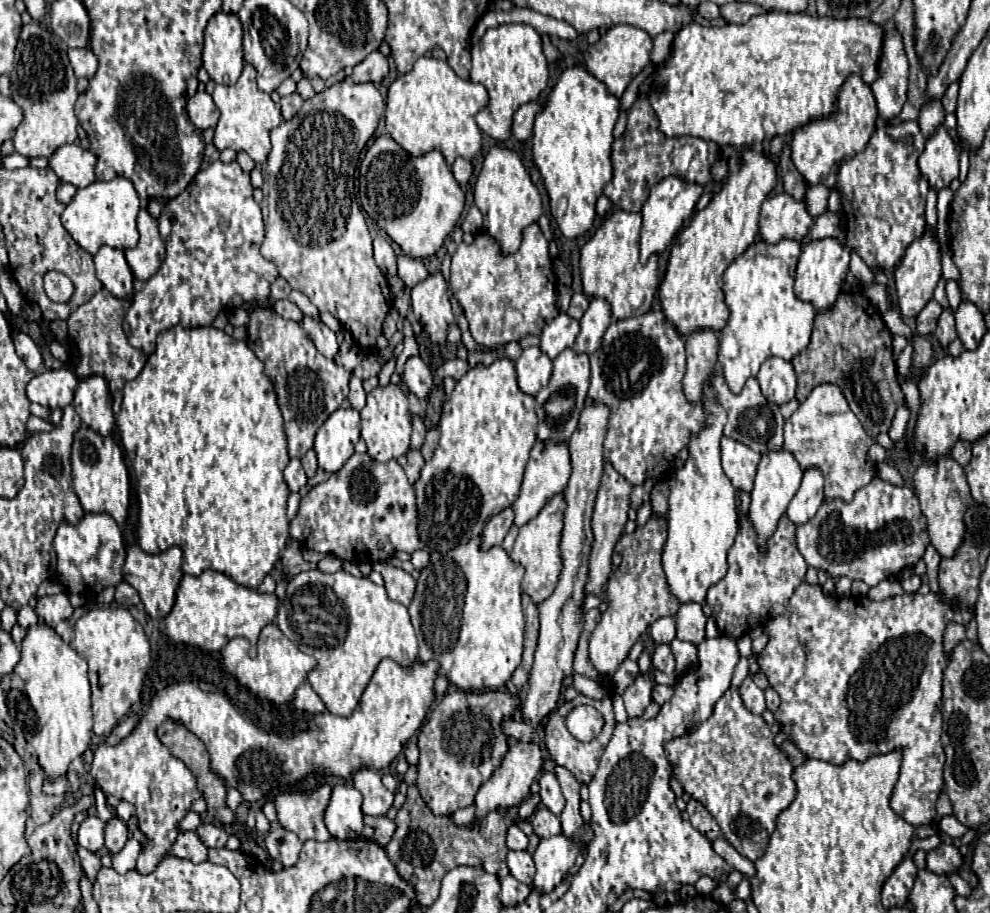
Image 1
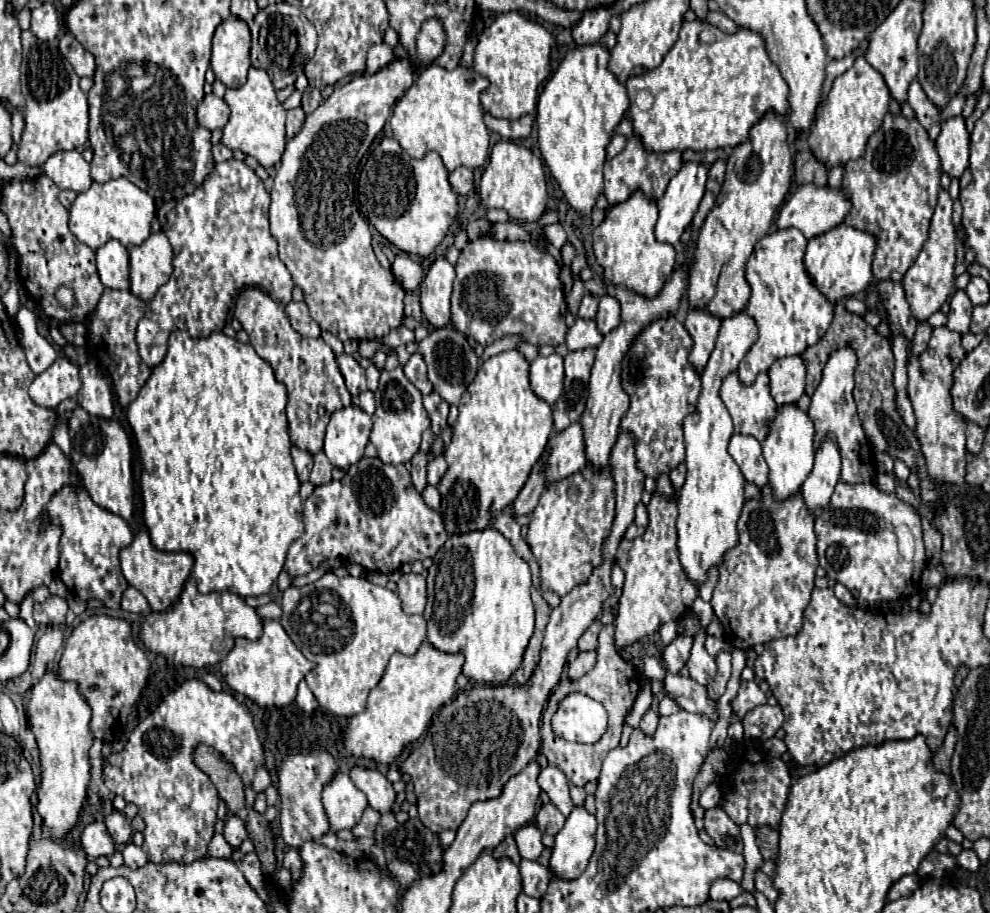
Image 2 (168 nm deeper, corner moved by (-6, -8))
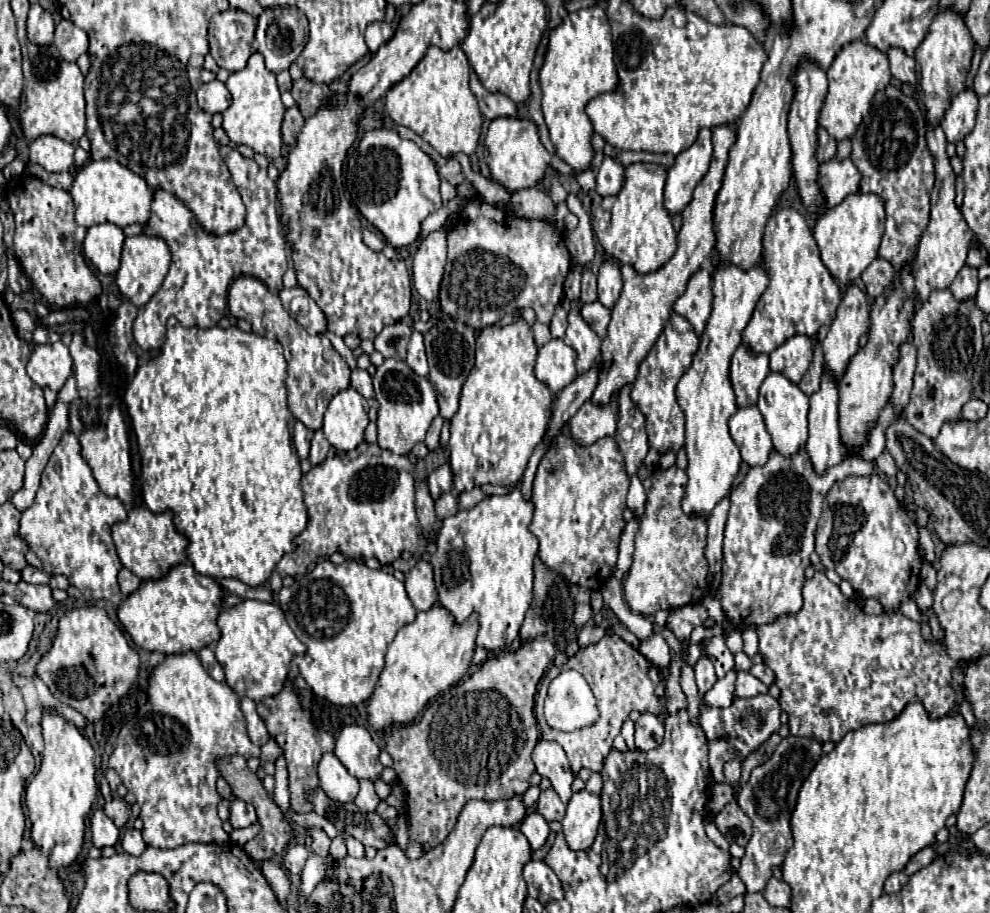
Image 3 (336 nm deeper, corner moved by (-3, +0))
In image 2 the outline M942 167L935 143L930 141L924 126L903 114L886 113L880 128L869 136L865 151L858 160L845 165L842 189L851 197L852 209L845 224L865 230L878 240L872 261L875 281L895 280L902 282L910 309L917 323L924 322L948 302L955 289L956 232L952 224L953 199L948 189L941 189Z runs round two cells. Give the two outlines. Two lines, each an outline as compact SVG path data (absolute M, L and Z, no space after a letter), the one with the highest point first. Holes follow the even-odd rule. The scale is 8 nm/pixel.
M886 113L880 128L869 136L865 151L858 160L850 160L845 165L842 189L851 197L852 209L847 214L845 224L865 230L878 240L872 261L875 281L895 280L901 282L906 271L914 264L924 243L928 240L931 219L941 190L942 167L935 143L930 141L924 126L903 114Z
M941 189L938 194L936 208L934 210L928 240L924 243L914 264L906 271L901 281L905 290L910 309L917 323L924 322L932 314L942 308L942 304L948 302L955 289L956 276L956 232L952 224L953 199L948 189Z

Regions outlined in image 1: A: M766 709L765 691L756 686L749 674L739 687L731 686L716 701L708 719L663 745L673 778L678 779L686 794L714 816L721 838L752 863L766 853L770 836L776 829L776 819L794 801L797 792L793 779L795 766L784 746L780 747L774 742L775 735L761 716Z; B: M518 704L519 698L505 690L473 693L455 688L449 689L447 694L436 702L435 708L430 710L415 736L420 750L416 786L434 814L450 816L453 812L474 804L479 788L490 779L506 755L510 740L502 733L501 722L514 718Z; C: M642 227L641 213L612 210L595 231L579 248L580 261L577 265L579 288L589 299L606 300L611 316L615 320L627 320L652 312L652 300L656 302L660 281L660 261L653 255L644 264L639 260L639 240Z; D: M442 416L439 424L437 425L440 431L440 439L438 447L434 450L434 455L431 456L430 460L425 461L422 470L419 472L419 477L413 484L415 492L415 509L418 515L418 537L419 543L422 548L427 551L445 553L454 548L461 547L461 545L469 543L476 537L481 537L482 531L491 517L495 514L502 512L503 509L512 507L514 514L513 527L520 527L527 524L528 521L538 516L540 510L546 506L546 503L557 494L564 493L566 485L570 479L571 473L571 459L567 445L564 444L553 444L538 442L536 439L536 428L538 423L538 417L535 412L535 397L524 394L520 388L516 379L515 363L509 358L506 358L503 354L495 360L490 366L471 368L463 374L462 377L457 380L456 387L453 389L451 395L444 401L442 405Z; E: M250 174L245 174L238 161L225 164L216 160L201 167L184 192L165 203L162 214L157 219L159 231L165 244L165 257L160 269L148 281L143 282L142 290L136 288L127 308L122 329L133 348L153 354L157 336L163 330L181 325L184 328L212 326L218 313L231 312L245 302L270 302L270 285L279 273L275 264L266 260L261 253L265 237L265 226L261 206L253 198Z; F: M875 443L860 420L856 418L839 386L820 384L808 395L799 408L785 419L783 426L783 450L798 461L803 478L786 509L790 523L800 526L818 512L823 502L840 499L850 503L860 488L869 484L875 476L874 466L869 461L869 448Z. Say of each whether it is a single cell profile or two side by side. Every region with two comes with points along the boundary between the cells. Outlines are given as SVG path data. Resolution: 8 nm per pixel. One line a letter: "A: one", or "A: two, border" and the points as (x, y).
A: two, border (739, 687), (743, 704), (753, 713), (760, 715)
B: one
C: one
D: two, border (536, 440), (529, 451), (519, 491), (511, 503), (512, 506)
E: one
F: two, border (803, 471), (810, 467), (815, 467), (818, 470), (822, 477), (822, 495), (825, 499)

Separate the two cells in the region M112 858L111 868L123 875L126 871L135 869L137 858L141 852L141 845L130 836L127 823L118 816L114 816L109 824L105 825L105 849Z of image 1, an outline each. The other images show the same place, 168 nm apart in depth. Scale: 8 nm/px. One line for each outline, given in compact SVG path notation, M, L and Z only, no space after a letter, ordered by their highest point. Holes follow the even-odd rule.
M114 816L109 824L105 825L105 849L111 857L118 855L122 851L130 837L127 823L123 822L118 816Z
M129 837L124 848L118 855L112 857L111 868L115 870L118 874L123 875L126 871L131 871L135 869L136 861L141 852L141 845L137 843L134 837Z

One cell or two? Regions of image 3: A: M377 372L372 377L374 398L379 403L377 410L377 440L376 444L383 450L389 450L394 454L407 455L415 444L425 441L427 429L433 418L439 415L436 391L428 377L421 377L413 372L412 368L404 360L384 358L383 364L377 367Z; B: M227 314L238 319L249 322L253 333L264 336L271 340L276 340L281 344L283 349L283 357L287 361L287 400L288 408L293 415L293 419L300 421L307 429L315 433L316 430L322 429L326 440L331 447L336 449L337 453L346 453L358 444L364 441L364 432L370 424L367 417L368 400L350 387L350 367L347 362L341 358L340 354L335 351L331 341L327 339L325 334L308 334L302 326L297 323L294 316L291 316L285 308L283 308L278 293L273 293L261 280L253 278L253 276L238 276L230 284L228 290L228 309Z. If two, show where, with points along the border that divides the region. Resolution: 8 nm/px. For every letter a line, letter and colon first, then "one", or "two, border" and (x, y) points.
A: one
B: two, border (350, 387), (339, 391), (328, 402), (323, 413), (322, 428)

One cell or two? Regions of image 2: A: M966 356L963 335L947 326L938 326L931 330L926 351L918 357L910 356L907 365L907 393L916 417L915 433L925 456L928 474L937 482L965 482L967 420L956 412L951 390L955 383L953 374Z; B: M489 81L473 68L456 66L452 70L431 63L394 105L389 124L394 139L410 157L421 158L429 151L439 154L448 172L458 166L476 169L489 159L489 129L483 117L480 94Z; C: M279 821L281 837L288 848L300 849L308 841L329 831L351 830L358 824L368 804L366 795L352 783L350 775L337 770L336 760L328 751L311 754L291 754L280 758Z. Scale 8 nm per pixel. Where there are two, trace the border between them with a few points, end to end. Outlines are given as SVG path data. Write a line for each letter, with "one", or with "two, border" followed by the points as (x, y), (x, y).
A: one
B: one
C: two, border (337, 770), (323, 786), (320, 795), (331, 830)

